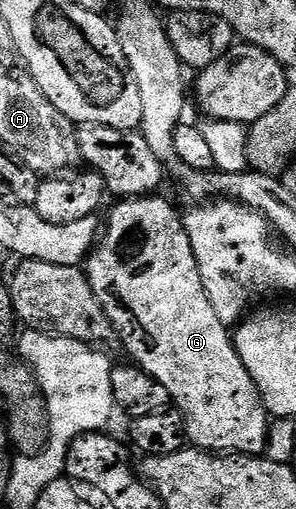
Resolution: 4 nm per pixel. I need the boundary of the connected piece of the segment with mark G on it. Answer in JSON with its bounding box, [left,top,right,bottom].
[84,194,271,456]

